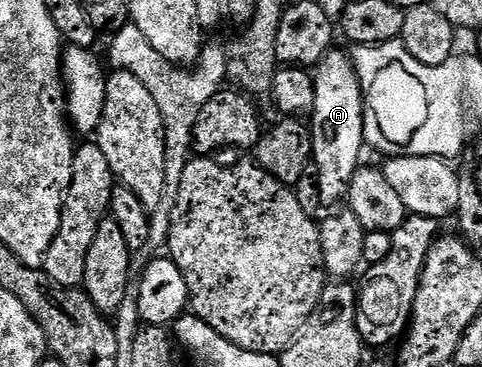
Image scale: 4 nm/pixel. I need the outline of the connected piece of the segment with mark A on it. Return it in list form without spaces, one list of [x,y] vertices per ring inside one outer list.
[[[339,48],[329,50],[326,56],[314,67],[314,108],[310,115],[310,129],[312,131],[312,156],[311,165],[316,170],[316,190],[320,193],[322,201],[328,208],[343,203],[348,197],[350,180],[354,180],[354,172],[360,169],[362,159],[360,153],[366,150],[364,141],[364,91],[362,80],[357,76],[356,69],[352,63],[351,53],[344,54]]]

